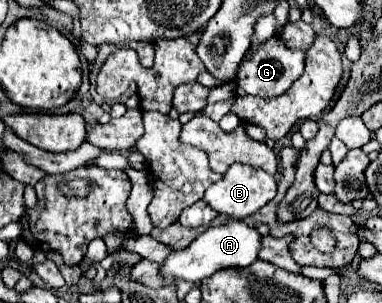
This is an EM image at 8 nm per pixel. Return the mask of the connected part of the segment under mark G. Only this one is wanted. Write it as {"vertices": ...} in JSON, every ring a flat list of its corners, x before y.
{"vertices":[[274,35,260,47,252,47,246,53,246,57,240,65,240,71,236,75,236,85,248,95,276,97,276,95,286,93,290,89,290,85,302,75,302,71,304,71,304,51,286,47,282,37]]}

